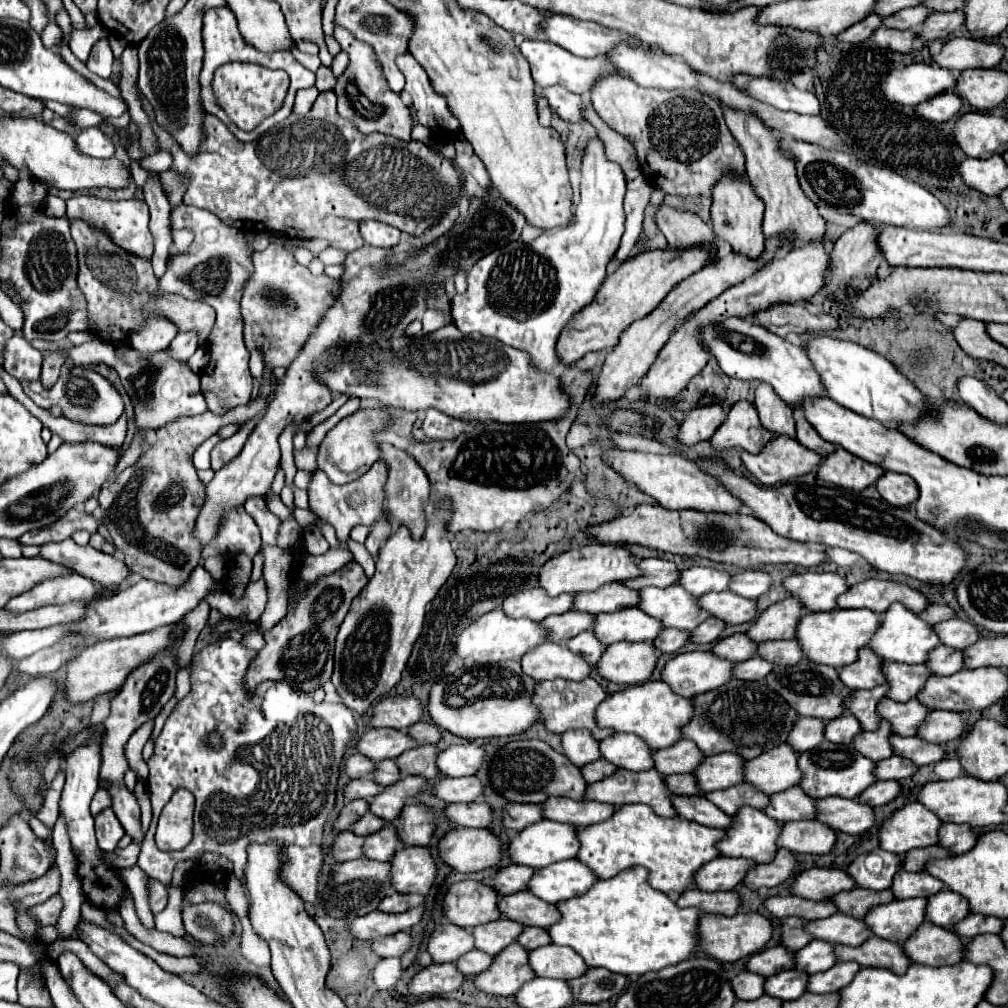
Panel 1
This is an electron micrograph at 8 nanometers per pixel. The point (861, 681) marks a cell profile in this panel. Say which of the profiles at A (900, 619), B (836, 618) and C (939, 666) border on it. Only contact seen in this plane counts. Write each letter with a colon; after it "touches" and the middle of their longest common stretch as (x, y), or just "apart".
A: touches (875, 653)
B: touches (855, 659)
C: apart

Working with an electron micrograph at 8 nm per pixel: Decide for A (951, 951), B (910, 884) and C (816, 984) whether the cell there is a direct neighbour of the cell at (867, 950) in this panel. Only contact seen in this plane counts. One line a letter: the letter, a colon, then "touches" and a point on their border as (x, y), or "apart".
A: touches (905, 953)
B: apart
C: touches (850, 961)

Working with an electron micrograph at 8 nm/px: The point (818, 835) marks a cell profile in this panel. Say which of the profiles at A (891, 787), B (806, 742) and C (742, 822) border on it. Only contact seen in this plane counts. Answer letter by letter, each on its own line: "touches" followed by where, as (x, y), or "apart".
A: apart
B: apart
C: touches (778, 836)

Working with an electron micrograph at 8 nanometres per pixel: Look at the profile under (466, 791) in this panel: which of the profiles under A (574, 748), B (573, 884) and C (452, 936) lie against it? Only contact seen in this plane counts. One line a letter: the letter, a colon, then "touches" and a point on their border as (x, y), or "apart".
A: apart
B: apart
C: apart

